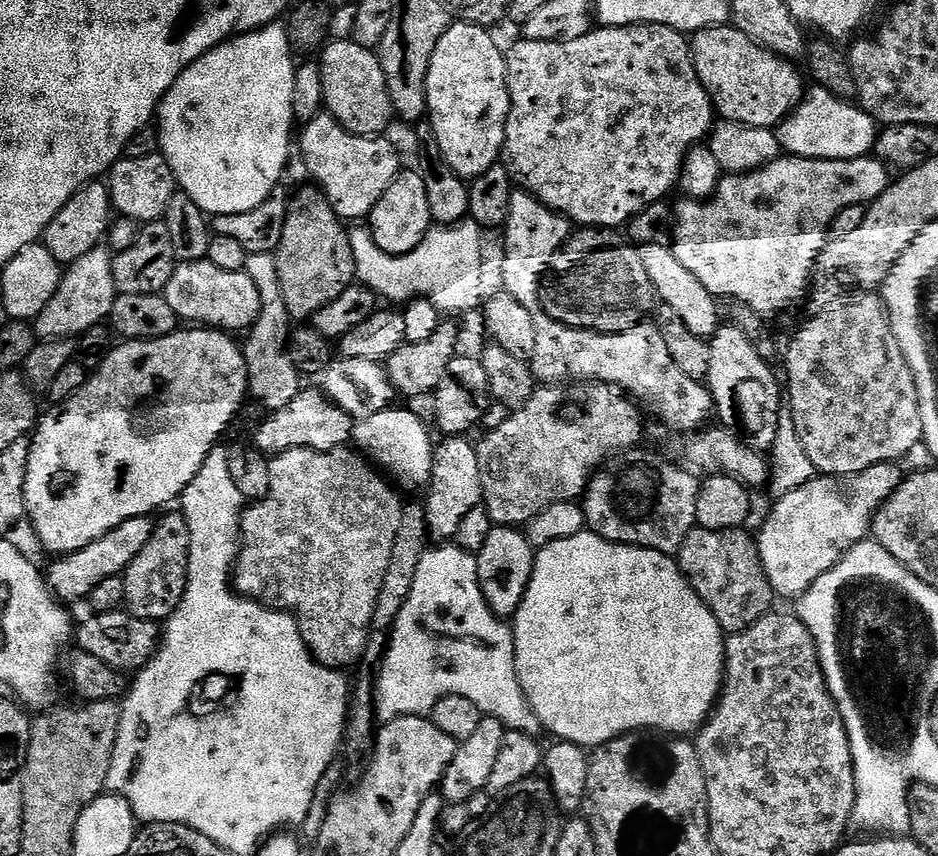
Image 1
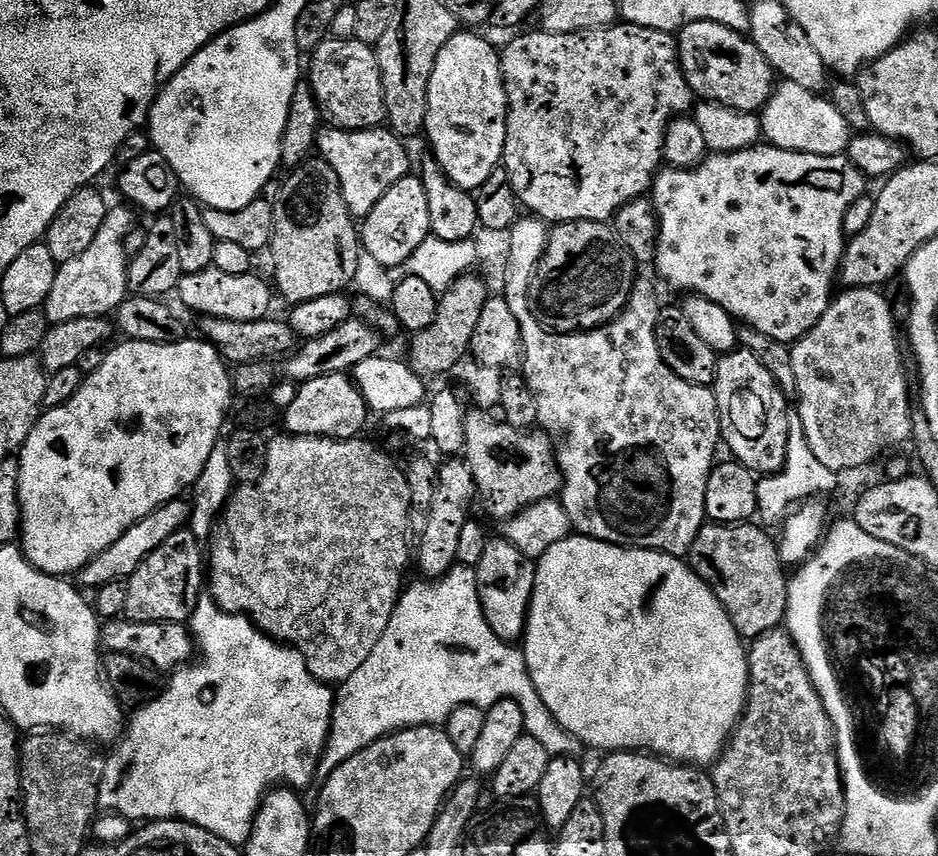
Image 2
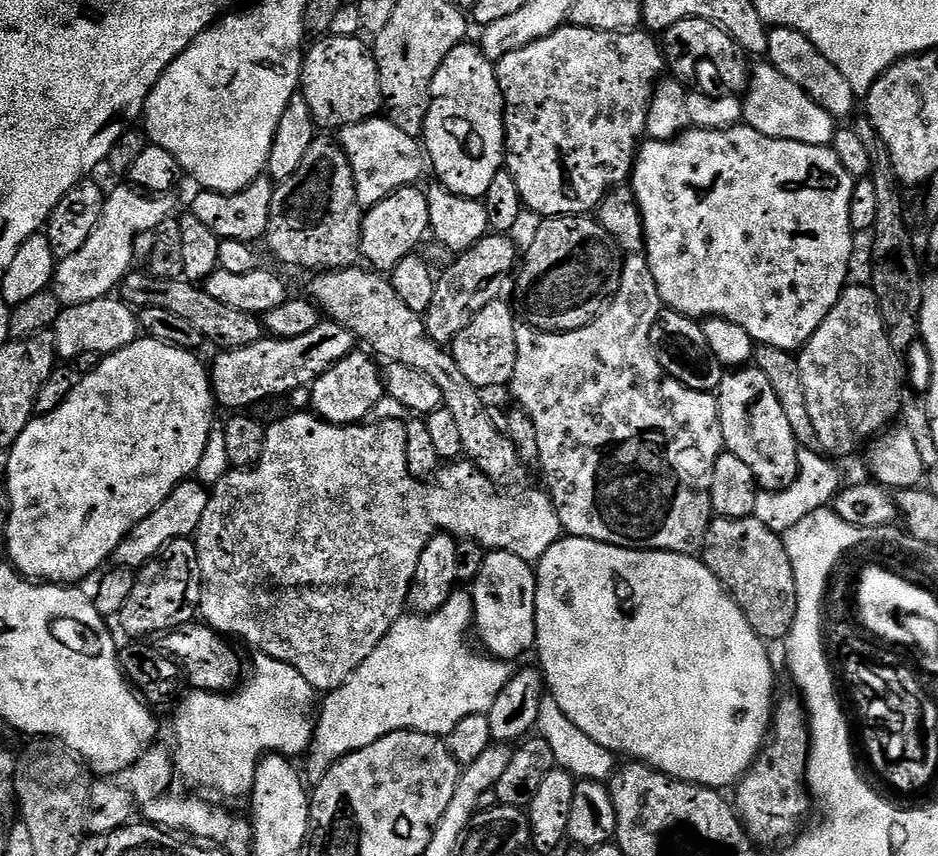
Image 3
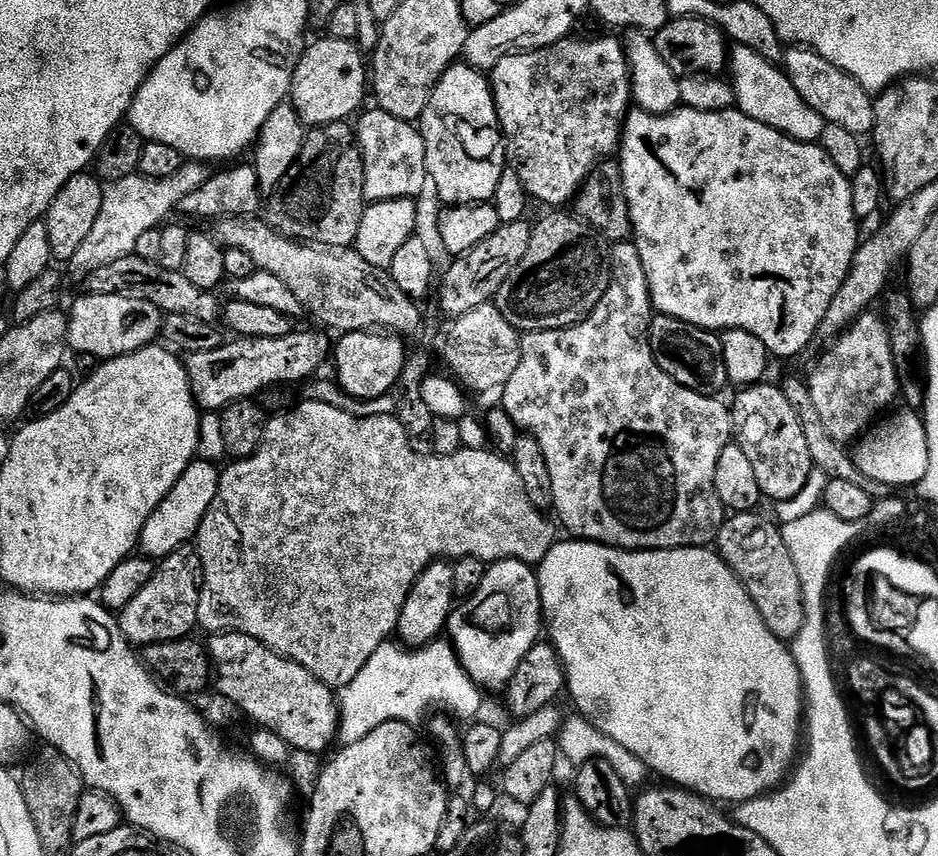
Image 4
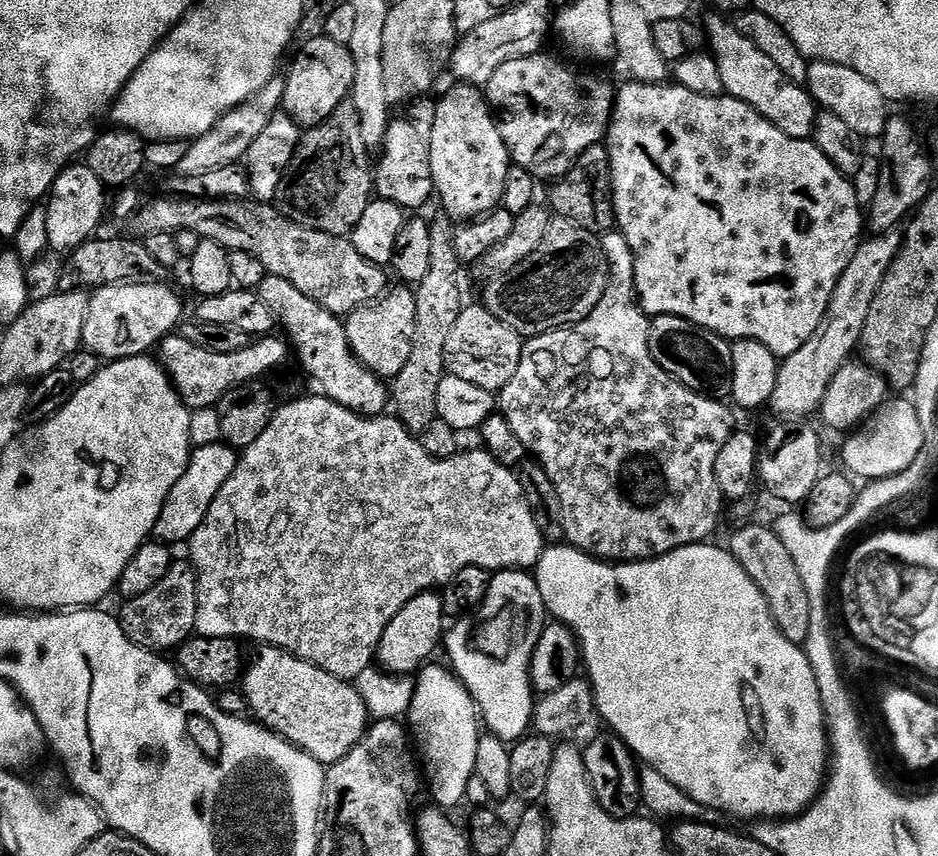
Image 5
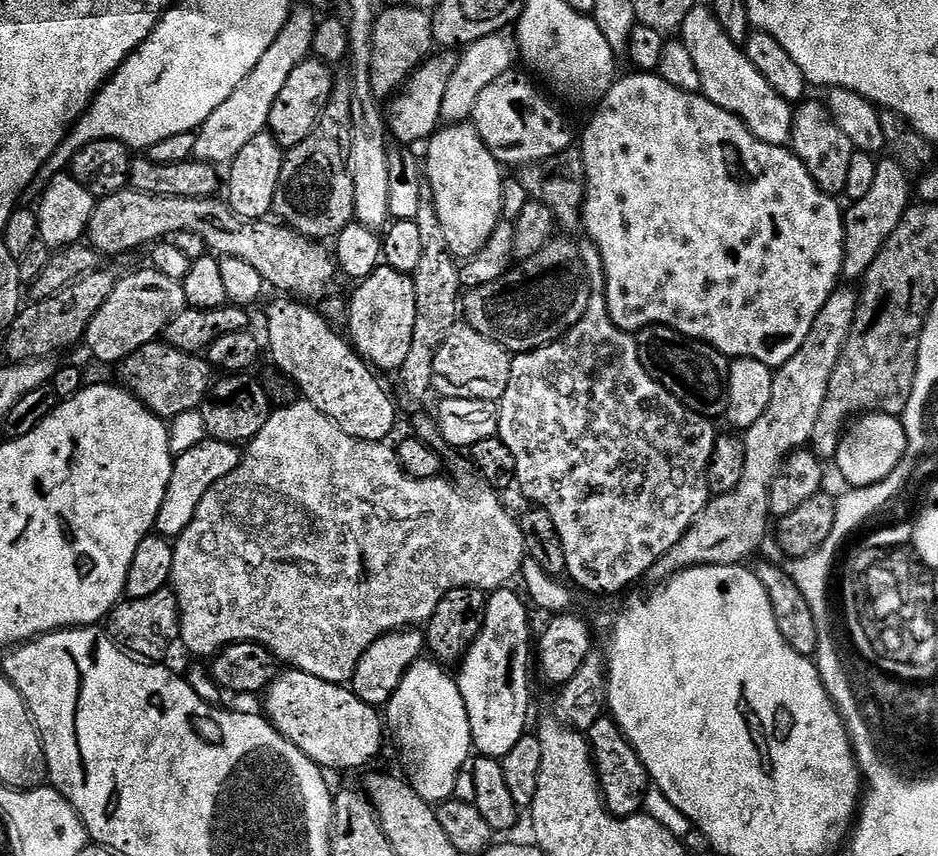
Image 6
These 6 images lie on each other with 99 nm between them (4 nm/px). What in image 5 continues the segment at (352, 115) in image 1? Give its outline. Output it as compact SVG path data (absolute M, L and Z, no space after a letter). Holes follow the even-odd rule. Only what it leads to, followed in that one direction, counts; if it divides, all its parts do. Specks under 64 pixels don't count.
M317 34L313 40L308 40L300 48L300 53L292 60L292 65L288 68L288 73L283 77L286 82L284 91L284 103L282 111L293 120L294 123L302 130L316 128L324 123L338 106L342 106L352 95L354 86L354 58L346 44L334 42L328 36Z

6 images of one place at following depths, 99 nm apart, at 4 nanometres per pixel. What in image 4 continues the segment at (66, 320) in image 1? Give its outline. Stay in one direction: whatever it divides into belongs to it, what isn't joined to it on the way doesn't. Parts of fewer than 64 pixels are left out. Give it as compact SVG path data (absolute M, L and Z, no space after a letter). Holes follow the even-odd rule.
M186 162L176 174L170 174L170 178L155 180L137 174L130 178L118 178L118 182L108 184L104 189L98 219L94 221L90 234L70 261L73 274L77 278L83 278L98 270L98 266L106 266L118 258L133 255L138 237L146 234L146 230L160 228L171 217L168 215L179 209L182 198L186 198L190 190L198 190L198 186L210 179L212 173L213 169L207 163Z

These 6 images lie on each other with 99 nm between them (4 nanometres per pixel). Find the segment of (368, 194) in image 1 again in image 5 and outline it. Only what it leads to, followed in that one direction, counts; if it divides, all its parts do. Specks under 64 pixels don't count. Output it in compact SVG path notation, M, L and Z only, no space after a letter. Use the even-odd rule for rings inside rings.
M393 119L378 155L380 161L377 159L374 164L374 192L379 199L394 202L405 210L420 208L428 199L433 199L430 150L423 131L419 132L408 120Z

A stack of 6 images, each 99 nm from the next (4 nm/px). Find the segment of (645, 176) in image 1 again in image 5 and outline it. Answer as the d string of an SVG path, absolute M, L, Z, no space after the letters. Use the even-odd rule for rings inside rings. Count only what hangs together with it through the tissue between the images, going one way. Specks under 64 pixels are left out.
M544 55L514 58L514 62L498 66L498 70L494 70L494 78L490 78L486 86L486 99L498 117L511 163L517 168L525 168L541 181L555 182L572 169L577 158L590 150L590 146L601 143L607 137L618 88L615 83L612 85L600 76L579 76L562 61Z

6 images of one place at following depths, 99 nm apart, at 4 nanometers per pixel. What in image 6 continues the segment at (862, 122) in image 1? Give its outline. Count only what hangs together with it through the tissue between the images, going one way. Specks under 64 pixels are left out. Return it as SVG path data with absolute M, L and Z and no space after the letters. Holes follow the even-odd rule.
M697 3L695 8L686 14L682 25L682 39L696 56L696 65L700 68L700 86L703 95L716 104L721 104L728 112L735 112L753 132L770 144L787 145L792 138L794 108L790 101L780 96L774 86L762 73L743 47L740 48L734 37L724 28L724 23L716 17L707 3Z

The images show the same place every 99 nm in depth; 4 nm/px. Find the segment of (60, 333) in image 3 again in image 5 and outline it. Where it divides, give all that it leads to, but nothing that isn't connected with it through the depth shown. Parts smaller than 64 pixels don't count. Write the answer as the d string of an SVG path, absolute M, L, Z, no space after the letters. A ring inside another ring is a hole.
M129 282L95 289L86 314L83 347L108 362L151 353L164 337L177 331L184 312L175 290L166 285L164 282Z

